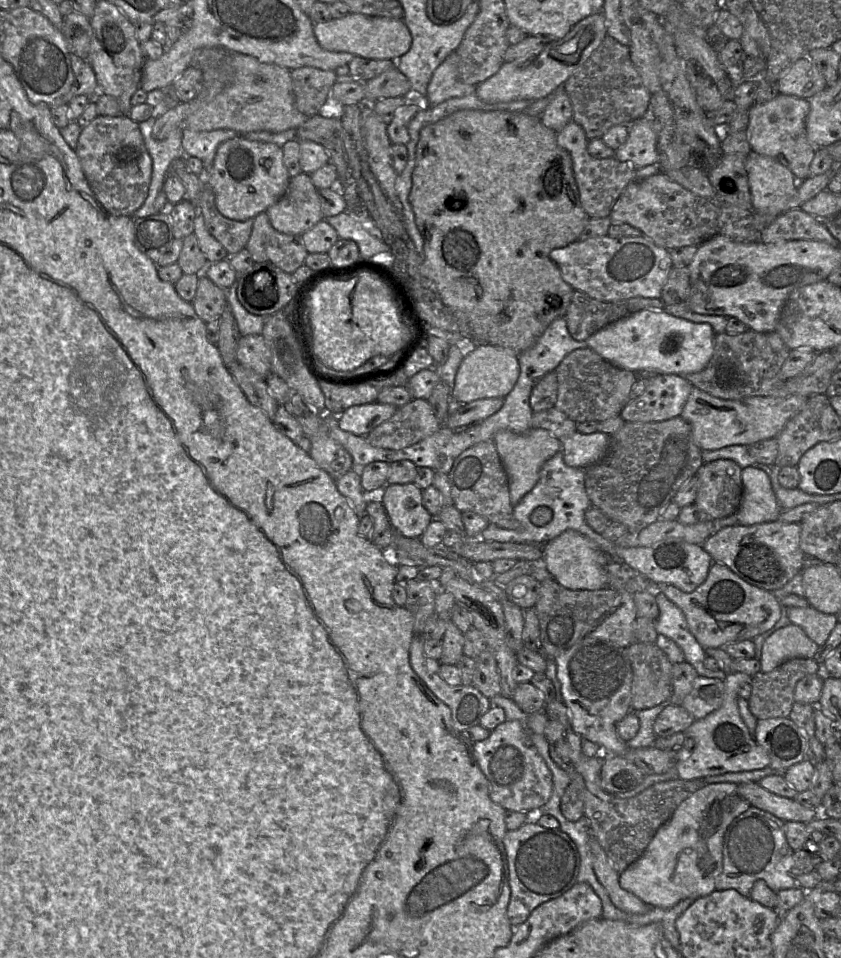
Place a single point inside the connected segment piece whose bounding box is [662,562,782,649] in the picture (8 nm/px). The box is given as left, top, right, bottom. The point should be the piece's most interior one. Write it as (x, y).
(724, 609)

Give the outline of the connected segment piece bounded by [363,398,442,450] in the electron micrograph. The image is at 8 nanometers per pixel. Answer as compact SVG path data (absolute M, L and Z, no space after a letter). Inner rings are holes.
M412 399L386 422L371 431L366 440L374 447L401 450L419 443L442 428L425 399Z

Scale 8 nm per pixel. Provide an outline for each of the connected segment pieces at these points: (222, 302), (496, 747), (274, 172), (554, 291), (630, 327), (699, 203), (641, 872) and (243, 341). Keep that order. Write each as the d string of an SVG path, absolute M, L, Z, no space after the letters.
M199 275L195 297L191 302L196 314L206 323L220 319L227 307L227 292L207 276Z
M506 720L499 724L486 739L473 743L473 750L480 770L489 781L489 796L494 803L506 811L537 814L549 801L552 773L519 721Z
M242 136L220 144L211 169L205 171L205 184L211 187L215 195L218 211L224 217L235 221L254 219L257 215L266 212L284 195L290 179L288 170L283 163L282 149L279 146L274 143L246 140Z
M464 109L424 126L417 144L409 201L415 215L415 223L424 239L424 258L420 265L420 273L431 283L443 304L454 314L465 349L473 345L492 345L520 354L536 343L552 321L565 316L574 289L563 280L558 265L550 259L549 254L553 249L578 241L591 217L580 203L570 154L558 145L557 132L544 126L540 117L531 116L523 111Z
M645 309L610 323L591 335L586 344L620 368L686 376L707 366L713 355L715 335L708 323L691 322L663 309Z
M659 172L642 180L631 181L612 207L611 224L629 224L657 246L671 250L699 246L718 234L719 204L698 196Z
M734 782L712 783L705 785L703 788L697 790L692 795L690 795L677 807L671 818L657 830L655 836L650 841L643 854L619 875L620 887L634 894L648 906L659 907L663 909L671 908L680 901L687 898L697 899L711 894L713 891L715 891L716 880L722 872L723 842L725 832L728 826L731 824L731 822L737 816L744 813L750 806L750 803L739 795L738 784Z
M262 334L239 338L237 362L264 378L271 373L271 353Z

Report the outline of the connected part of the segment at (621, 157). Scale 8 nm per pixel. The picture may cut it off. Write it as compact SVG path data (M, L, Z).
M645 115L628 126L626 141L615 150L615 158L634 169L659 164L657 133L650 115Z

